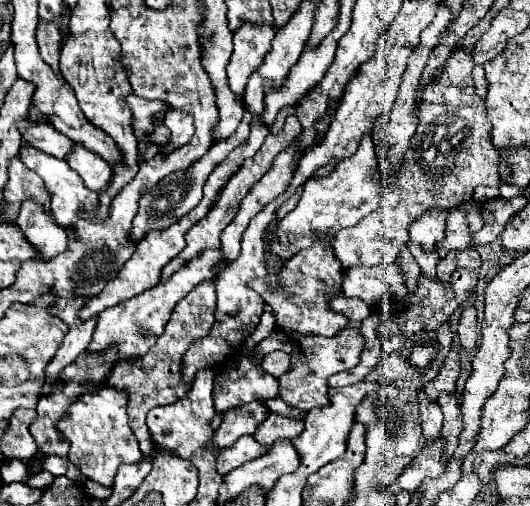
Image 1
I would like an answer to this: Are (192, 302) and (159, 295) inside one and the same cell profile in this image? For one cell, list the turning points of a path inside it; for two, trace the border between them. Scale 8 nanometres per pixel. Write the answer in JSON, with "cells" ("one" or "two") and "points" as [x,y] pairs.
{"cells":"two","points":[[150,349],[157,344],[158,338],[165,332],[166,324],[169,324],[175,305],[198,284],[208,280],[213,282]]}

